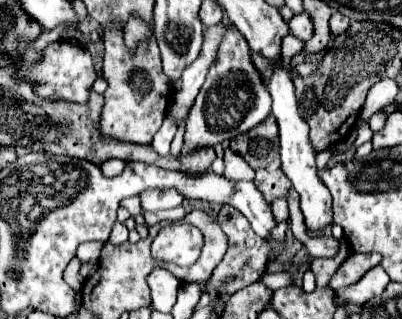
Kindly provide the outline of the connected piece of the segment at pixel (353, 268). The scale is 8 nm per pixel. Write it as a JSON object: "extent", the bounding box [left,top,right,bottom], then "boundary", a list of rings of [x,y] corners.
{"extent":[330,254,380,290],"boundary":[[[352,254],[348,260],[342,262],[342,266],[336,270],[336,274],[330,280],[330,288],[338,290],[342,286],[356,284],[368,270],[380,264],[380,254]]]}

